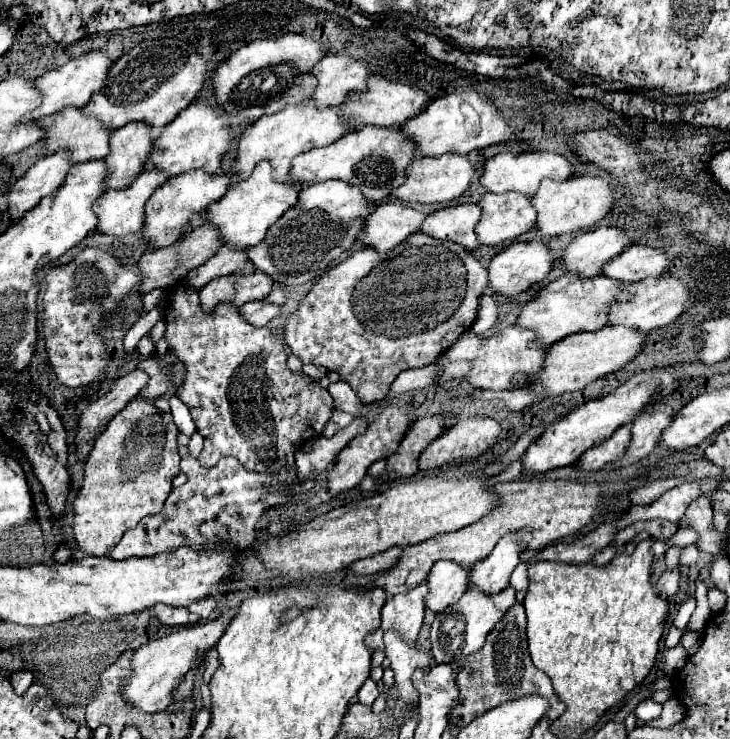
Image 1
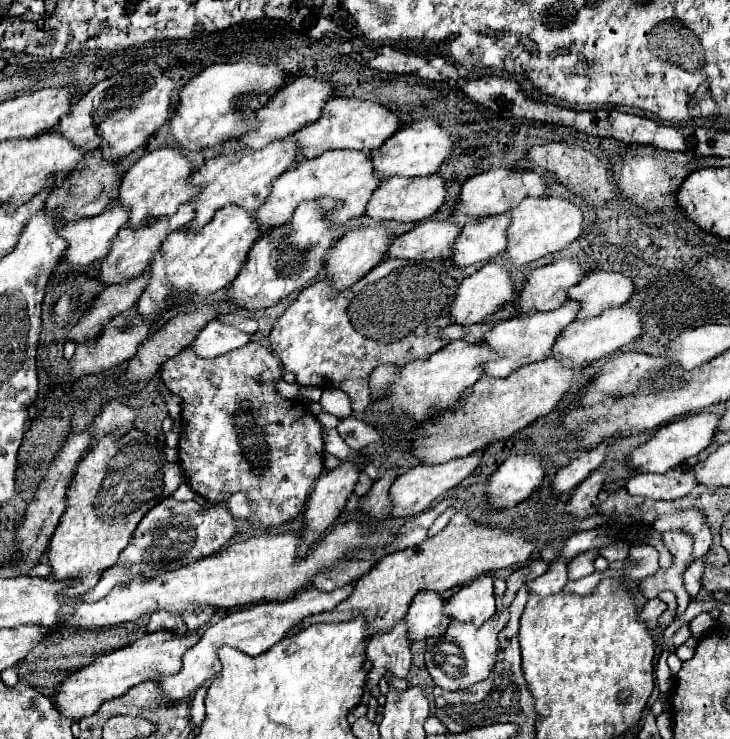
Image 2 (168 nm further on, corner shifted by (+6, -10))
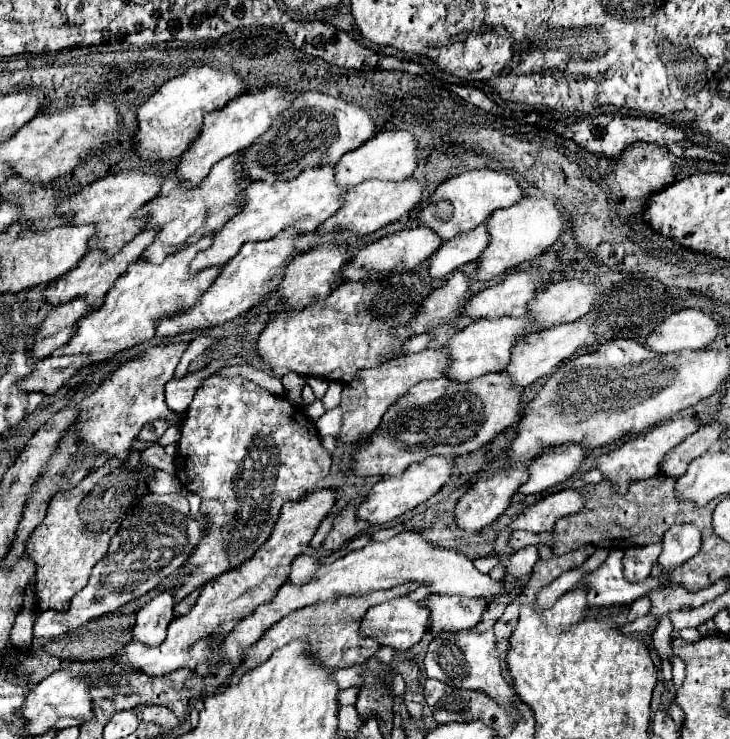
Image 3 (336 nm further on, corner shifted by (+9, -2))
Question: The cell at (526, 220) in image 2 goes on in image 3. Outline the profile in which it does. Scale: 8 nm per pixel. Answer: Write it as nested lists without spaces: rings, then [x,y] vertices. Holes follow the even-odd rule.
[[[523,197],[521,201],[507,209],[497,209],[493,215],[489,215],[485,225],[491,241],[479,257],[479,265],[475,271],[479,281],[491,281],[493,277],[517,267],[519,263],[541,255],[547,247],[551,247],[559,239],[563,229],[563,215],[549,199]]]

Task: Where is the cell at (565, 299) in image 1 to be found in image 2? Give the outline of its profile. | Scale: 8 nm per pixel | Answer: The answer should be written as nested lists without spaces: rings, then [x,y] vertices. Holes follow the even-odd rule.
[[[566,301],[556,311],[528,311],[524,315],[520,315],[520,317],[514,317],[514,319],[498,323],[492,331],[488,331],[484,335],[486,343],[490,345],[490,349],[494,349],[500,355],[498,361],[488,363],[488,367],[486,367],[488,375],[492,375],[492,377],[508,377],[512,371],[516,371],[522,365],[546,359],[552,353],[552,345],[556,343],[560,331],[564,331],[564,327],[568,323],[572,323],[578,313],[580,313],[580,303]]]

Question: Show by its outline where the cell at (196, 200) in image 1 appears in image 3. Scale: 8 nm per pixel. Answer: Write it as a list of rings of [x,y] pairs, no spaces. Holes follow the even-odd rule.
[[[143,231],[139,233],[133,241],[129,241],[117,255],[113,255],[111,259],[105,259],[105,253],[103,251],[89,251],[79,263],[75,269],[71,269],[69,273],[65,273],[65,277],[59,277],[57,281],[49,283],[45,293],[43,293],[43,299],[49,303],[49,305],[61,305],[61,303],[67,303],[67,301],[73,301],[77,297],[85,299],[89,311],[95,311],[97,307],[101,307],[109,287],[125,273],[125,267],[129,267],[129,263],[133,263],[133,259],[139,259],[143,249],[153,241],[153,231]]]

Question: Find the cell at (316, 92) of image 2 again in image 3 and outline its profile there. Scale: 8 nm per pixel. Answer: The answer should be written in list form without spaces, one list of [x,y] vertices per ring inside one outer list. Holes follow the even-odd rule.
[[[275,87],[259,91],[255,95],[243,93],[237,99],[233,99],[233,103],[227,103],[223,111],[213,111],[205,115],[201,135],[189,145],[189,149],[181,155],[179,165],[175,167],[175,179],[185,179],[185,183],[201,183],[201,179],[205,179],[205,175],[217,161],[247,149],[255,139],[259,139],[273,123],[273,119],[277,119],[287,107],[291,107],[293,99],[293,93],[289,93],[283,87]]]

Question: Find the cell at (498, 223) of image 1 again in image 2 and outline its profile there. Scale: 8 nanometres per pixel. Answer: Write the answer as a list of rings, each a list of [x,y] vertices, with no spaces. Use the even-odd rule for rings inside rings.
[[[510,213],[488,215],[480,219],[466,219],[462,233],[454,245],[456,265],[472,265],[478,261],[494,259],[504,253],[508,245]]]

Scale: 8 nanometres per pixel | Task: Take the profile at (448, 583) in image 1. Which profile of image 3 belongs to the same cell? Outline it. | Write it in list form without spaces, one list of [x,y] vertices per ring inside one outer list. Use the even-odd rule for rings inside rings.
[[[395,597],[387,603],[375,605],[367,611],[367,615],[361,621],[361,631],[367,637],[373,637],[373,641],[377,641],[379,645],[393,647],[397,651],[407,651],[409,647],[419,643],[427,627],[429,627],[429,611],[419,603],[411,601],[409,597]]]

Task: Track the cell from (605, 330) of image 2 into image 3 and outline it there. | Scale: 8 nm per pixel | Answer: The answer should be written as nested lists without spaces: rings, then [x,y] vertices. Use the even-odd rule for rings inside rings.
[[[585,321],[557,325],[551,329],[543,329],[539,333],[525,335],[525,339],[521,339],[521,343],[517,343],[517,347],[513,347],[513,355],[511,355],[509,367],[505,367],[505,373],[513,379],[513,383],[517,383],[517,387],[529,387],[539,377],[549,375],[563,359],[569,359],[577,349],[591,347],[595,341],[597,341],[597,337],[593,335],[593,325],[589,325]]]

